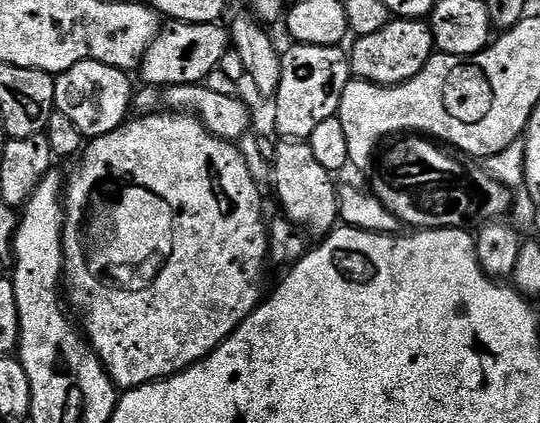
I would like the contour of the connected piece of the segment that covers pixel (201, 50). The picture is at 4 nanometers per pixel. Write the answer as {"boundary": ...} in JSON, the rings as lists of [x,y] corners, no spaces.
{"boundary":[[[173,23],[162,28],[161,34],[153,40],[147,55],[141,61],[139,74],[146,86],[164,87],[167,85],[199,85],[205,77],[222,68],[221,60],[231,49],[231,33],[224,24],[187,25]]]}

